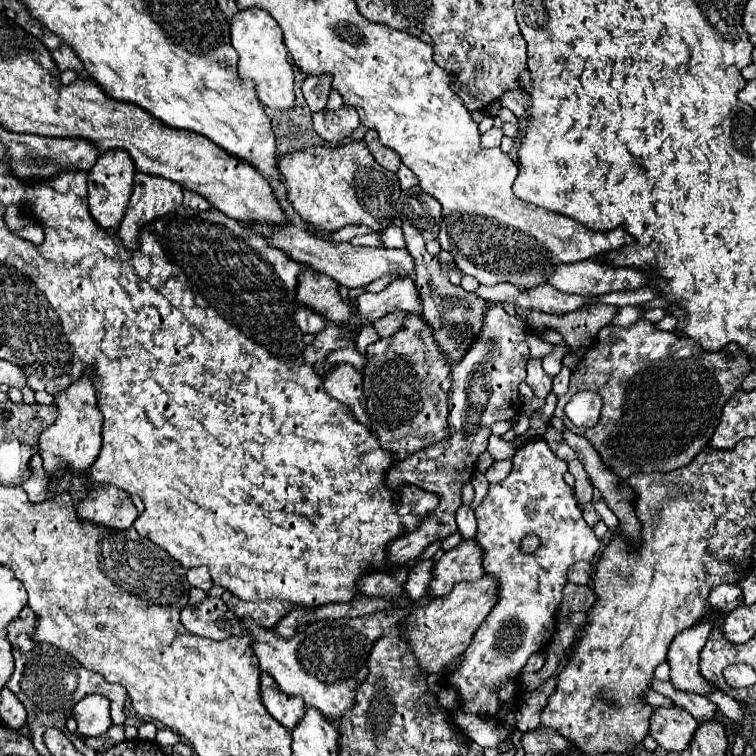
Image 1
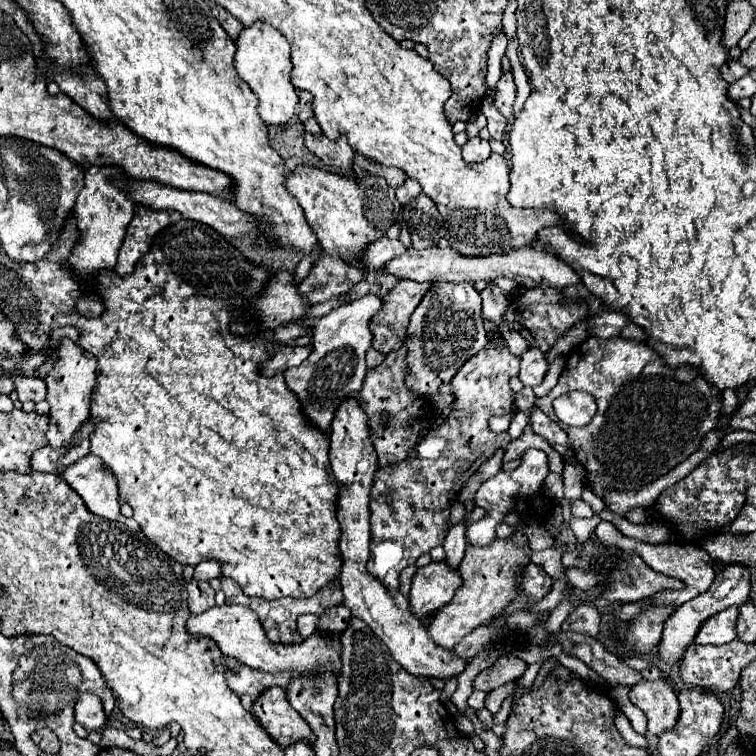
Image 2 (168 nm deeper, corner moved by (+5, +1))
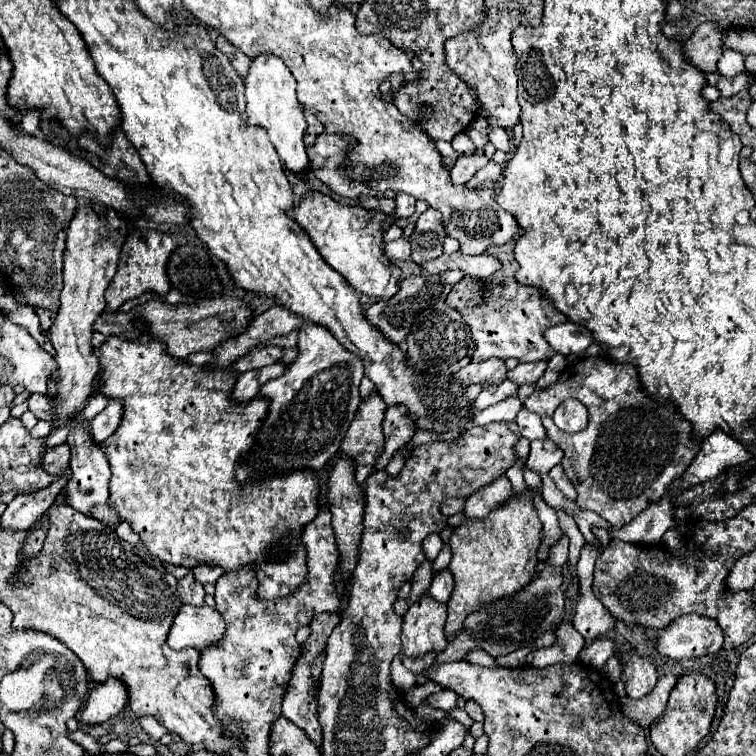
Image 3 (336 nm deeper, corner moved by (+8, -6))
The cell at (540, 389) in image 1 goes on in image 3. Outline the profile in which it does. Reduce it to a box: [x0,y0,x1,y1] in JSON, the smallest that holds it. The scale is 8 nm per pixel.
[508,360,548,386]

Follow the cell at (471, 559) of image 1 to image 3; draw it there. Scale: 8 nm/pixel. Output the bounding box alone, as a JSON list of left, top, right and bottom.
[402,594,448,658]

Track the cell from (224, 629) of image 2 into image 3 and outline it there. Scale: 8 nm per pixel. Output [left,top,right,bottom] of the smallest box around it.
[168,604,226,650]

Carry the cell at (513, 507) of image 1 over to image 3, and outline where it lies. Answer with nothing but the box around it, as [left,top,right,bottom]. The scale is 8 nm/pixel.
[526,440,562,476]

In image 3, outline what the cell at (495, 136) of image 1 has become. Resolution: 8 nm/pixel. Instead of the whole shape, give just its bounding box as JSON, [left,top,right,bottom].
[450,154,488,184]

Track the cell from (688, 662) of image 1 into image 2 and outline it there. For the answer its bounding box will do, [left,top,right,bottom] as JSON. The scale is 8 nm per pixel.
[659,565,751,665]

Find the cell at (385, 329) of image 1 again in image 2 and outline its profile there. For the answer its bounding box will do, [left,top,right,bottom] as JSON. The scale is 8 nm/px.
[369,281,431,353]

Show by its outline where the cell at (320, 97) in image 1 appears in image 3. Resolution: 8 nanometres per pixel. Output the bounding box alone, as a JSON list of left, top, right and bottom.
[306,110,324,136]

